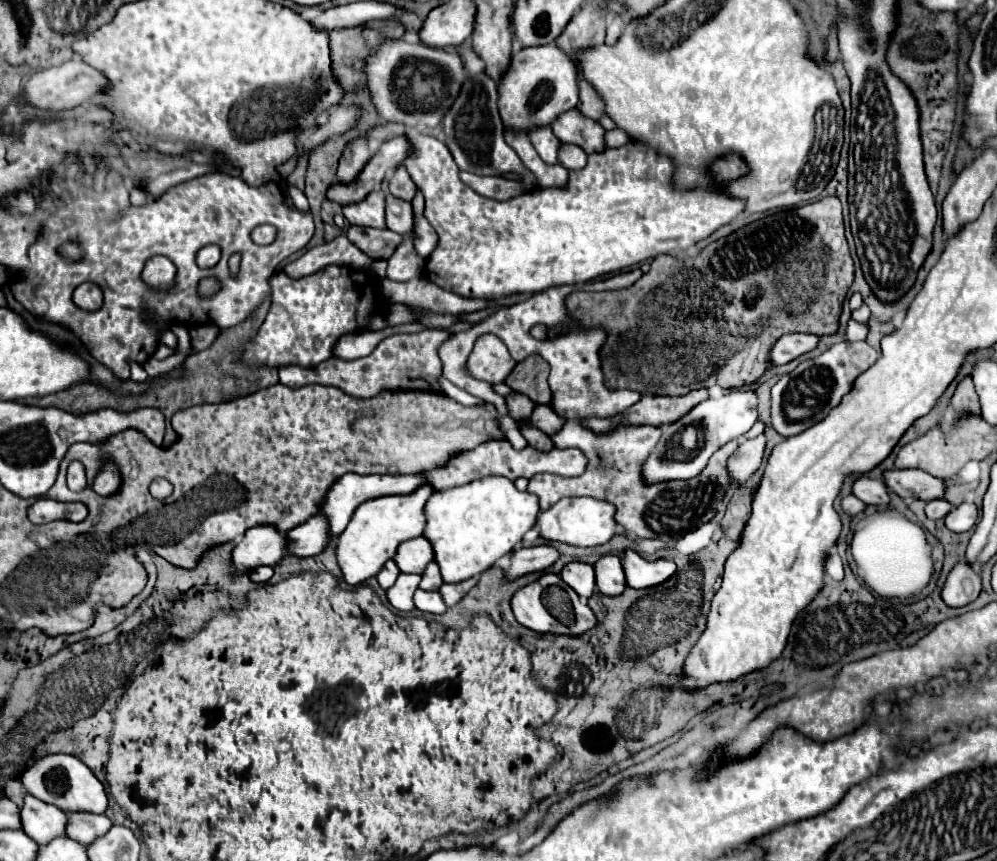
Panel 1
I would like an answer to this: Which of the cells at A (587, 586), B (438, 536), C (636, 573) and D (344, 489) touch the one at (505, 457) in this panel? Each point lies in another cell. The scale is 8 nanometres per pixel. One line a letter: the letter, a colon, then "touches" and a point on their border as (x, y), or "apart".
A: apart
B: touches (476, 479)
C: apart
D: touches (429, 480)

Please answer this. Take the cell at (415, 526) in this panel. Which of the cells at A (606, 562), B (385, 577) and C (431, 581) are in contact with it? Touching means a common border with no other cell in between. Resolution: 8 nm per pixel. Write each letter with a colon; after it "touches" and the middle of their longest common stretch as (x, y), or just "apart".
A: apart
B: touches (383, 565)
C: apart

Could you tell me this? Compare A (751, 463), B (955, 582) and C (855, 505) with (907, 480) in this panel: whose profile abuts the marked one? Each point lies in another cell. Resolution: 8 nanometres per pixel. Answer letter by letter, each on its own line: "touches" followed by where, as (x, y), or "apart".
A: apart
B: apart
C: apart

